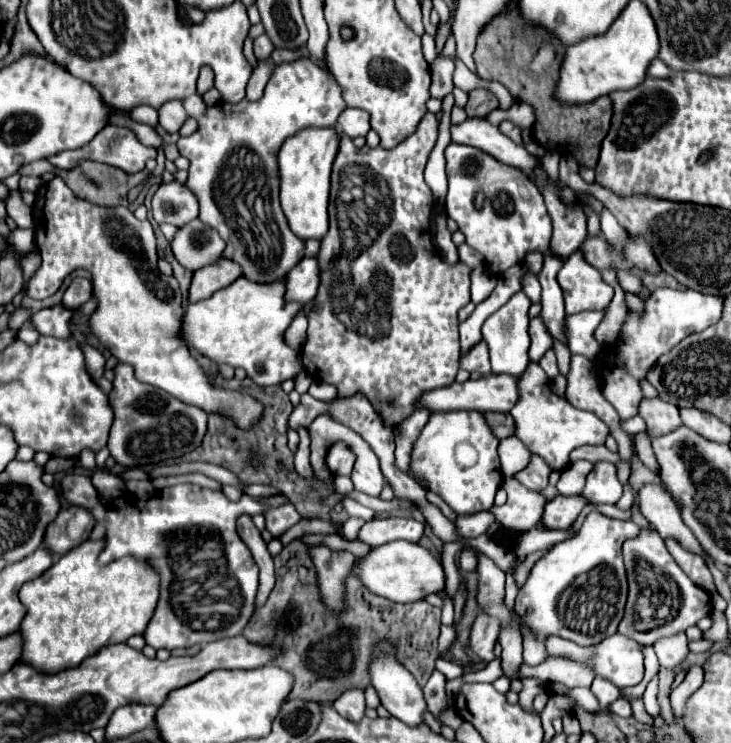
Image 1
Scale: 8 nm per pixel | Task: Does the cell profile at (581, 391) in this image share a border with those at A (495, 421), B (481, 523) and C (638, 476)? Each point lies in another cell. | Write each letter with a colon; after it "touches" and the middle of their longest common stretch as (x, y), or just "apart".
A: apart
B: apart
C: touches (631, 448)

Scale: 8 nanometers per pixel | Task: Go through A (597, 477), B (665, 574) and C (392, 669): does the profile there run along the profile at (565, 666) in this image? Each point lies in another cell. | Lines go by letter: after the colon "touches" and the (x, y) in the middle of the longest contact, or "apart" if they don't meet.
A: apart
B: apart
C: apart

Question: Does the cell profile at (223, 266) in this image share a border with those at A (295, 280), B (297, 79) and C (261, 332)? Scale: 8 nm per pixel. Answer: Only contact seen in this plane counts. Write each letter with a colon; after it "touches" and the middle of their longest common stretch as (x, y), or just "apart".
A: apart
B: touches (235, 262)
C: touches (216, 290)

